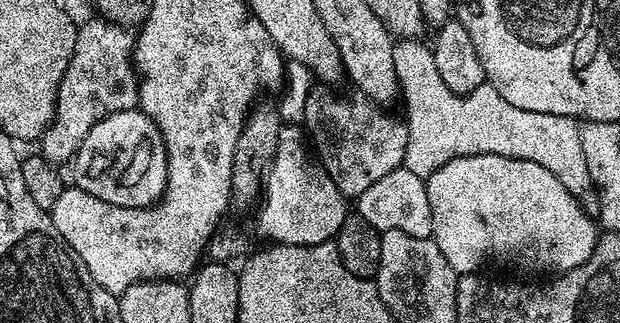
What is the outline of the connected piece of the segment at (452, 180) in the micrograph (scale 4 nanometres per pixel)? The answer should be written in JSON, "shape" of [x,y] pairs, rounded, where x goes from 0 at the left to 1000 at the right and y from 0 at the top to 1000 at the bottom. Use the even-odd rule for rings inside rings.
{"shape":[[[798,477],[742,483],[703,520],[685,570],[690,632],[697,632],[700,659],[697,734],[737,851],[776,839],[789,799],[818,799],[835,824],[874,824],[881,811],[881,774],[887,774],[887,824],[894,842],[921,836],[955,793],[968,734],[966,690],[926,616],[923,594],[884,520],[871,520],[871,508],[852,495]]]}

